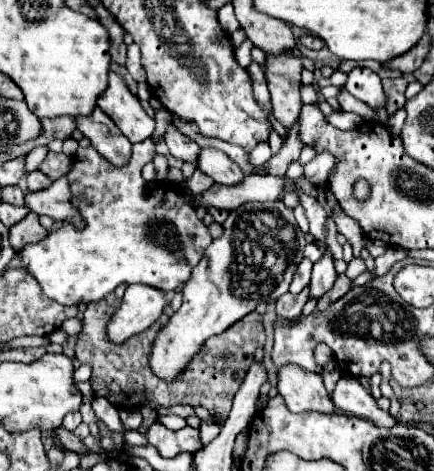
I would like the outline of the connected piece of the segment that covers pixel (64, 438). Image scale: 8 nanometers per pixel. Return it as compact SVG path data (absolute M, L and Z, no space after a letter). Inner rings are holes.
M60 425L60 427L54 431L54 435L60 439L60 443L62 443L68 451L74 451L74 453L78 453L78 455L86 451L86 449L84 449L84 445L82 445L82 441L80 441L72 431L68 431L66 427L62 427L62 425Z

